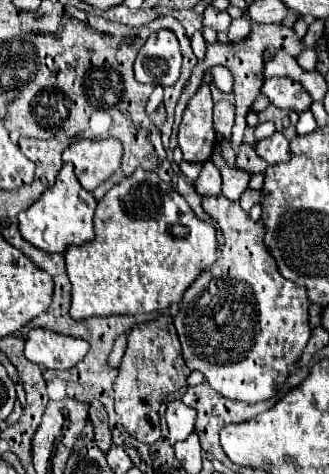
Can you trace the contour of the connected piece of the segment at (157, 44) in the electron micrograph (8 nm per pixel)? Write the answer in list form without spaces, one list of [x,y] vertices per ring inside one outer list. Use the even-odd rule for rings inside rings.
[[[162,29],[152,33],[144,47],[138,51],[134,61],[134,77],[138,83],[154,83],[154,85],[174,85],[180,77],[182,53],[178,39],[172,31]]]

